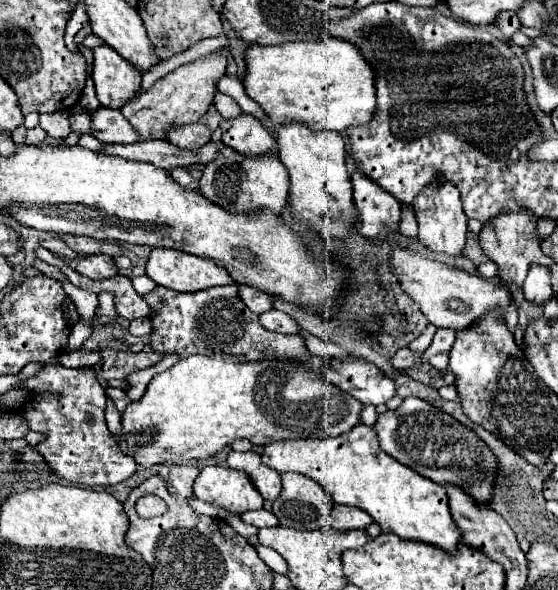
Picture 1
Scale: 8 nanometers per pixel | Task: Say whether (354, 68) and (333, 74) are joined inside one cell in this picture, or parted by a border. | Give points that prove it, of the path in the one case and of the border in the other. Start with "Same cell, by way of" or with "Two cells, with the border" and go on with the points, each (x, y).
Same cell, by way of (344, 65)

